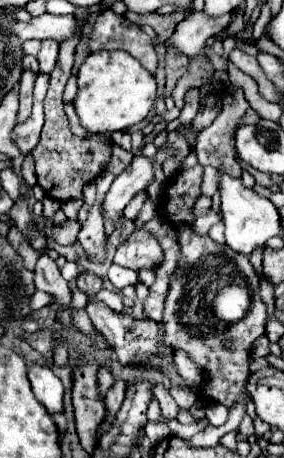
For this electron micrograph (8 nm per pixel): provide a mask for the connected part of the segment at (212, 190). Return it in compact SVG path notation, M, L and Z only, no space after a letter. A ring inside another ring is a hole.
M204 166L204 178L200 184L202 196L214 196L216 194L216 168Z

